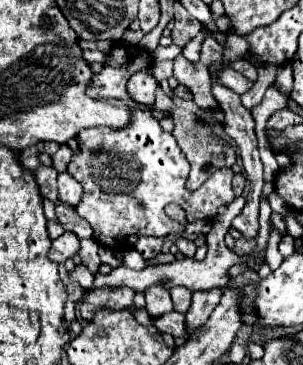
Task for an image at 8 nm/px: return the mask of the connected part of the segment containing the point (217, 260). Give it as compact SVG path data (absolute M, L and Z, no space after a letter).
M238 196L224 214L218 214L216 220L212 220L212 228L210 232L206 234L206 240L208 240L208 254L202 262L196 262L192 258L184 258L184 260L174 260L170 264L150 264L142 270L130 270L126 266L120 266L120 268L113 269L110 274L102 275L98 272L98 266L100 266L100 258L98 258L98 242L94 242L94 238L88 238L88 240L80 240L80 250L74 258L66 260L66 264L72 264L72 262L80 262L84 266L88 266L88 270L94 275L94 284L92 288L102 288L105 285L110 287L126 286L132 288L134 292L144 292L146 288L150 286L166 286L166 288L174 288L174 286L184 286L184 288L190 288L190 290L210 290L210 288L224 288L232 278L228 274L228 270L238 264L238 266L244 266L248 270L254 268L254 264L258 262L258 258L254 254L248 254L248 256L242 256L242 254L236 254L232 252L226 244L224 244L224 236L228 234L230 230L230 222L234 220L234 216L240 214L240 210L244 208L246 204L246 198L244 196Z

